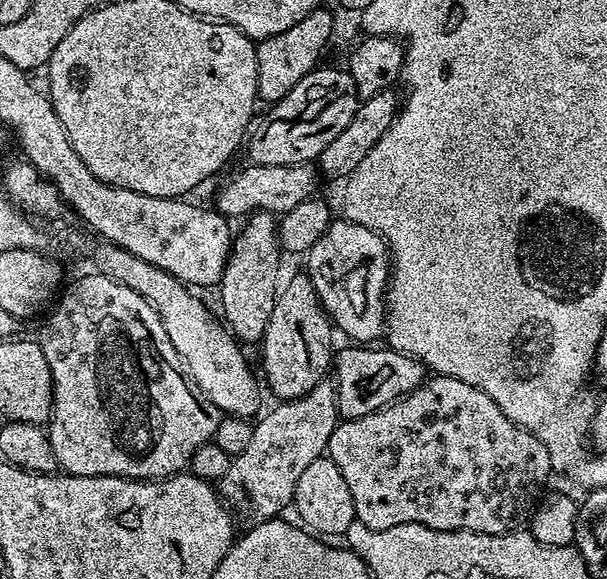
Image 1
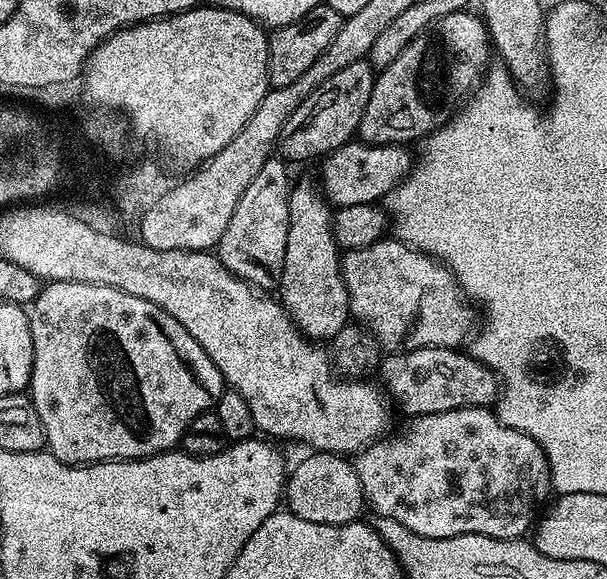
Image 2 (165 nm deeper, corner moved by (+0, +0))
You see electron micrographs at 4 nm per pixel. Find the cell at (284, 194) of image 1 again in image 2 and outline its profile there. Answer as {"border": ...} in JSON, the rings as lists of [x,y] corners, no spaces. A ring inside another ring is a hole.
{"border":[[[349,142],[338,146],[323,157],[321,163],[324,165],[320,168],[318,184],[324,199],[336,208],[383,201],[388,191],[399,186],[412,170],[414,156],[413,153],[408,153],[408,150],[407,147],[398,144]]]}

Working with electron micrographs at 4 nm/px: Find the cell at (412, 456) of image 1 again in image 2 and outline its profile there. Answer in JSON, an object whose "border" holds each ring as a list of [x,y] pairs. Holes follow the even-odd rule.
{"border":[[[492,408],[442,410],[438,414],[411,417],[407,422],[409,424],[401,432],[396,432],[393,436],[385,435],[377,440],[375,444],[369,444],[354,460],[358,482],[362,482],[367,507],[369,509],[373,508],[373,513],[376,516],[385,516],[394,522],[402,522],[402,526],[406,526],[406,530],[414,530],[414,534],[422,534],[422,538],[450,538],[462,534],[482,534],[499,540],[514,540],[523,537],[525,535],[524,531],[528,527],[529,531],[537,523],[538,517],[545,507],[544,499],[547,498],[548,492],[553,491],[548,459],[544,453],[544,448],[537,440],[503,424]]]}

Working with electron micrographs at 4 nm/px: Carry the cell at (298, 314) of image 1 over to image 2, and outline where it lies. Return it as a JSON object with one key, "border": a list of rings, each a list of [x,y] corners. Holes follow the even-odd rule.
{"border":[[[297,183],[289,194],[289,234],[286,237],[285,264],[278,283],[278,299],[307,339],[328,342],[342,330],[344,324],[349,323],[348,291],[344,285],[344,276],[340,273],[342,252],[332,233],[333,209],[324,199],[323,191],[315,183],[312,184]]]}

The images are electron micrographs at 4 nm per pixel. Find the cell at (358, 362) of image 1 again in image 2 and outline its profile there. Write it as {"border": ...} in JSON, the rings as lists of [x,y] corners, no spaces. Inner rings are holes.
{"border":[[[419,348],[409,352],[388,354],[383,357],[378,371],[383,391],[393,401],[396,399],[401,410],[408,412],[409,417],[438,414],[442,410],[459,408],[492,408],[502,392],[498,377],[485,364],[475,360],[467,351],[455,348]]]}

